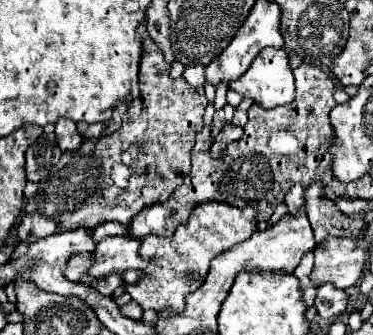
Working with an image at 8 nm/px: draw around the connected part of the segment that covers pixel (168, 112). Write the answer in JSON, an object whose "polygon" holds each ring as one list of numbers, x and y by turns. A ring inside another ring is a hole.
{"polygon":[[139,26,139,34,145,38,143,58,139,66,139,100,129,104,129,110,123,116,123,124,117,132,107,138,85,138,83,148,79,152,63,152,59,164,51,168,51,172,39,182,39,190,31,196,23,206,23,218,17,224,19,242,39,240,51,234,65,232,69,228,79,228,83,224,97,226,107,220,117,220,125,226,133,222,133,218,147,206,155,202,165,202,175,188,179,188,191,170,189,154,195,144,195,136,203,128,203,112,207,108,207,98,203,88,189,86,183,78,173,80,169,76,169,64,165,62,159,46,149,38,147,26]]}

